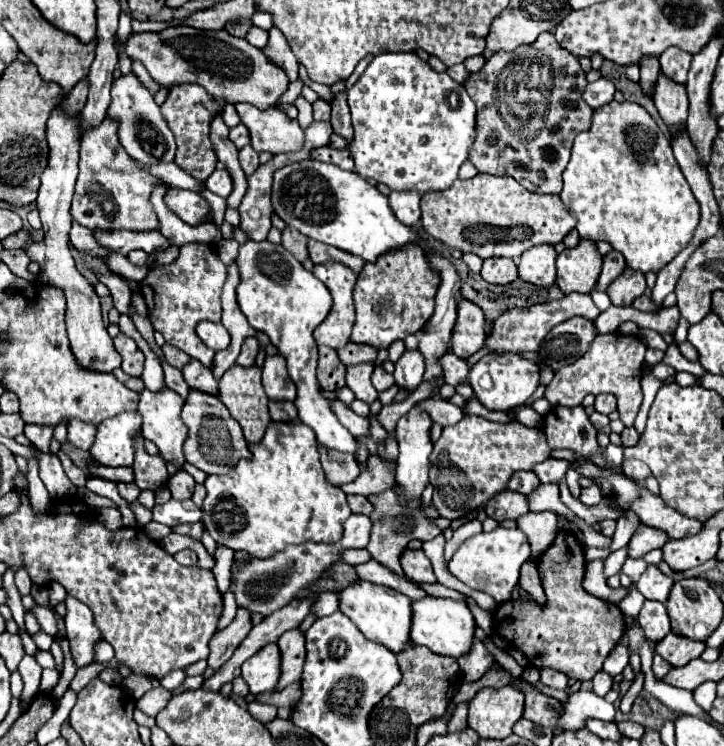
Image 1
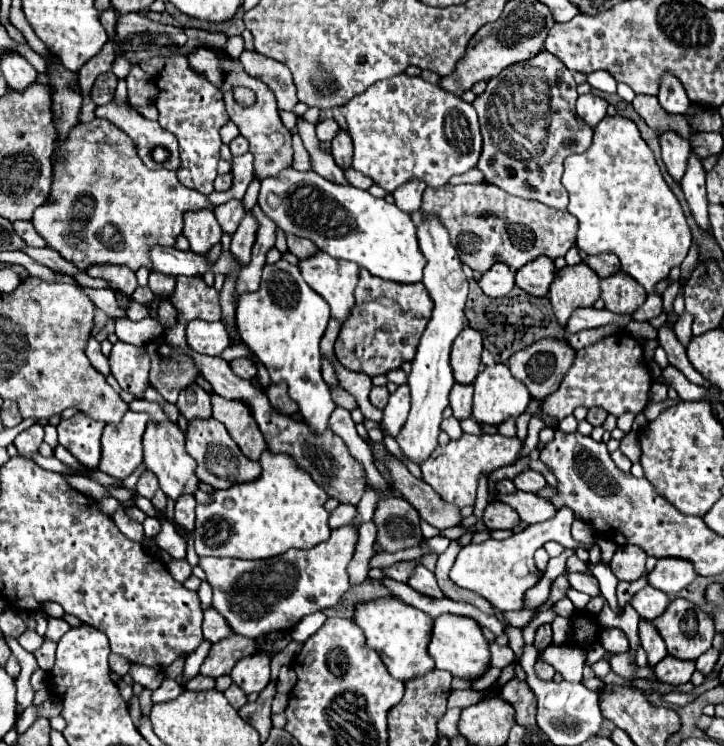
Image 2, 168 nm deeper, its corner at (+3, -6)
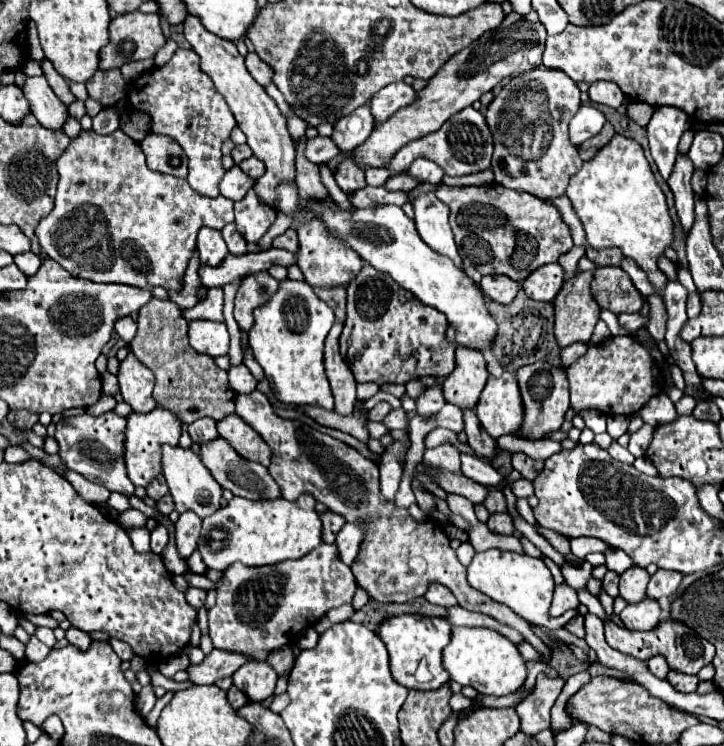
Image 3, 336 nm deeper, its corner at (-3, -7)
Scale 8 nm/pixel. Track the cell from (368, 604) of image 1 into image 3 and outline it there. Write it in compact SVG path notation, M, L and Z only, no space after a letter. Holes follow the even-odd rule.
M401 614L401 616L383 620L379 624L377 634L383 640L383 644L387 646L393 678L407 688L419 688L419 690L433 690L433 688L439 688L441 684L449 682L449 674L441 664L441 650L449 642L449 632L451 632L451 624L445 618L431 618L431 616L423 616L423 614ZM423 658L427 660L429 672L433 674L433 680L427 684L415 680L415 670Z

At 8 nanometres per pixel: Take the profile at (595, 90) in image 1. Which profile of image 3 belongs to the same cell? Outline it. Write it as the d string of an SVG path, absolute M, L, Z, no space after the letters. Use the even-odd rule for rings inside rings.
M581 106L579 112L573 116L573 120L569 124L571 126L569 128L571 142L581 144L581 142L593 138L595 134L601 132L605 122L607 122L607 118L601 110L597 110L595 106Z

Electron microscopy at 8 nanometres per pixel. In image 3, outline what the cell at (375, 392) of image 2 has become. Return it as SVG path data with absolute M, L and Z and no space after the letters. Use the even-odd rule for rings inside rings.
M379 402L379 404L375 404L375 406L367 412L367 418L369 418L369 420L375 420L375 422L381 422L381 420L387 416L389 410L391 410L391 406L389 406L387 402Z

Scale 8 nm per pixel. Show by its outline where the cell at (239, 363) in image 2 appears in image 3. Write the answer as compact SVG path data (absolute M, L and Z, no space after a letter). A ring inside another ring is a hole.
M239 364L239 366L233 366L229 370L229 384L233 388L233 392L237 394L249 394L257 388L257 380L255 376L249 372L249 368L245 364Z

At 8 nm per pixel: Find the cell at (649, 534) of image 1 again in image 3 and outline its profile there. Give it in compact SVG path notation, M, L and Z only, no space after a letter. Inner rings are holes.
M631 566L621 574L619 596L623 596L629 604L641 602L645 598L645 588L649 584L649 574L641 566Z

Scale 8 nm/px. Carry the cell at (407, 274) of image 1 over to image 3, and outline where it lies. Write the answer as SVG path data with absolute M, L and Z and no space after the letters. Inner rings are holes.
M363 266L357 278L347 286L347 322L339 344L341 354L355 374L357 382L405 384L419 376L447 376L455 368L455 346L445 340L447 318L431 306L419 304L393 284L393 280L371 266ZM399 298L405 298L401 302Z

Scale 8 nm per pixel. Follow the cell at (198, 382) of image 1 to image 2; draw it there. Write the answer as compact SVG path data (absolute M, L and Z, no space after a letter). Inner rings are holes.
M199 385L187 387L187 391L183 391L179 395L177 409L179 409L179 413L187 421L193 421L193 419L209 419L211 417L211 397Z

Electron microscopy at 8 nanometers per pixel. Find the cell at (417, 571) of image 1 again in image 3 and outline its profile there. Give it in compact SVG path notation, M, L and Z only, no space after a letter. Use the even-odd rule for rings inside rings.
M429 584L429 590L425 592L425 598L433 604L439 604L439 606L455 606L457 604L455 596L451 596L451 590L443 588L441 584Z

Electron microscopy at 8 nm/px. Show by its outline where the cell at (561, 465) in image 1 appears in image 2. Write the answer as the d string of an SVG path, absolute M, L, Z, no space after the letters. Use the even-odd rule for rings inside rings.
M521 471L515 479L513 479L515 487L519 491L527 491L527 493L537 493L539 489L547 487L547 481L537 473L537 471Z

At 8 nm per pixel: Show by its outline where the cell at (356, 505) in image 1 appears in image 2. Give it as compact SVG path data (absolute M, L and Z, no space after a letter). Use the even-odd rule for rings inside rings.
M339 505L335 511L329 513L329 527L337 529L341 525L349 525L355 515L357 515L357 509L353 505Z

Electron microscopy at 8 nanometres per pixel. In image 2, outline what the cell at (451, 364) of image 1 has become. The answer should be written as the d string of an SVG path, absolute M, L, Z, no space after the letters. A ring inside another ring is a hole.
M459 383L453 385L451 395L449 395L449 401L451 401L449 407L453 409L453 417L457 421L471 417L471 399L473 399L473 387L471 385L465 385L465 387L461 387Z

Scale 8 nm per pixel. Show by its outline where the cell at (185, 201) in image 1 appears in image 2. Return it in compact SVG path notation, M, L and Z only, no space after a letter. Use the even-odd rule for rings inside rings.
M189 211L185 213L183 235L191 243L191 251L205 255L213 245L221 243L221 227L211 211Z

